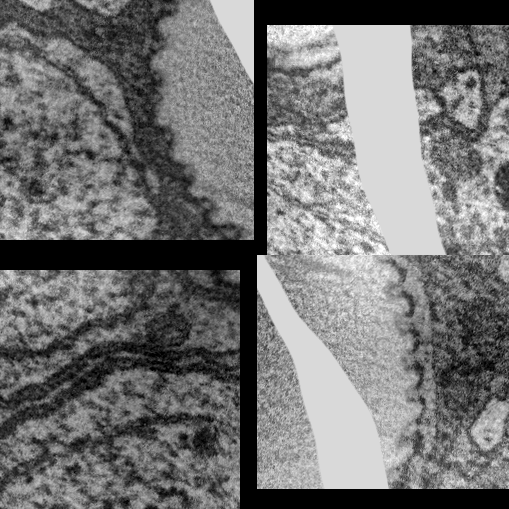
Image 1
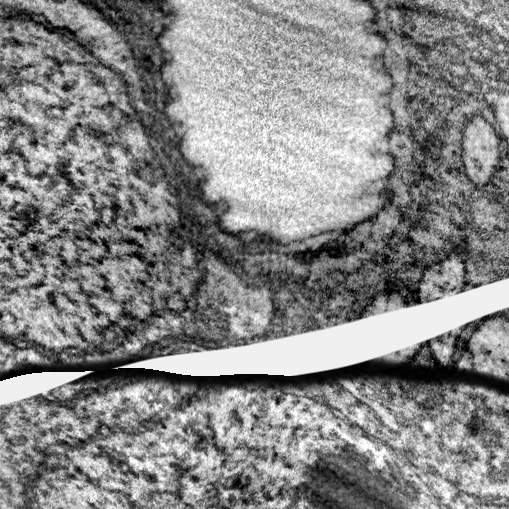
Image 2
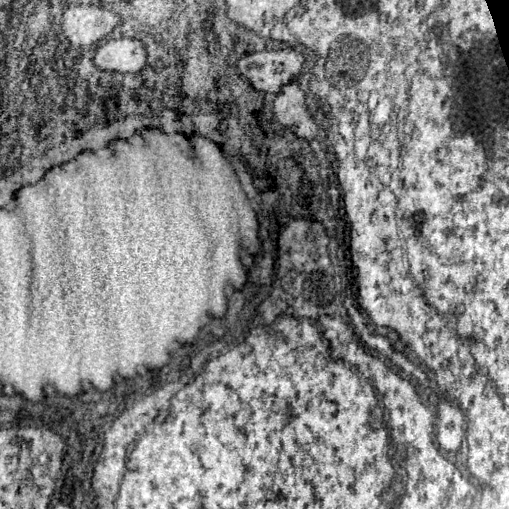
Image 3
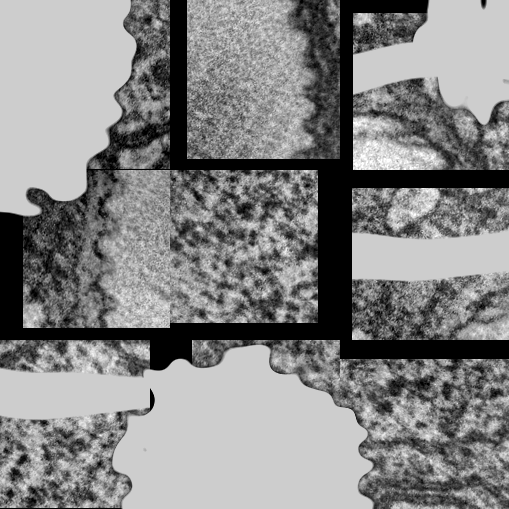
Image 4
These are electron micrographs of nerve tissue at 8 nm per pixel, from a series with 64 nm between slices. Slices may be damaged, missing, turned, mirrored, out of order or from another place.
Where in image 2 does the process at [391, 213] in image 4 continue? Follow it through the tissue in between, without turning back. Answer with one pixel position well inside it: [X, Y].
[442, 284]

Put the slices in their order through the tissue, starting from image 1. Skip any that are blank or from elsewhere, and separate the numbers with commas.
1, 3, 2, 4

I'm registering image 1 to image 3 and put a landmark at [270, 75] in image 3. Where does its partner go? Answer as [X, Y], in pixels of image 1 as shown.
[461, 80]

